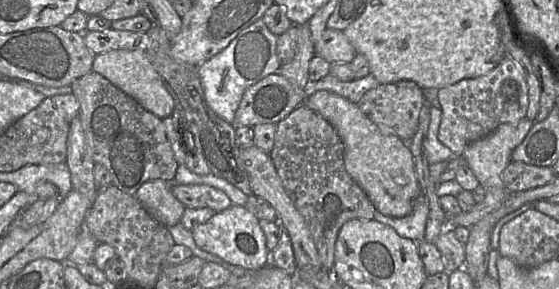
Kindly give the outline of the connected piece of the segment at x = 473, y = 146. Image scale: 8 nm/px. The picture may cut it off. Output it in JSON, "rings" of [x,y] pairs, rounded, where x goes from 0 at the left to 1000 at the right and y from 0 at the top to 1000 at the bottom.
{"rings":[[[936,408],[923,426],[902,426],[893,433],[875,467],[843,495],[826,529],[835,574],[855,619],[859,640],[868,654],[900,654],[903,651],[898,623],[898,595],[914,561],[918,519],[937,484],[955,419]]]}

